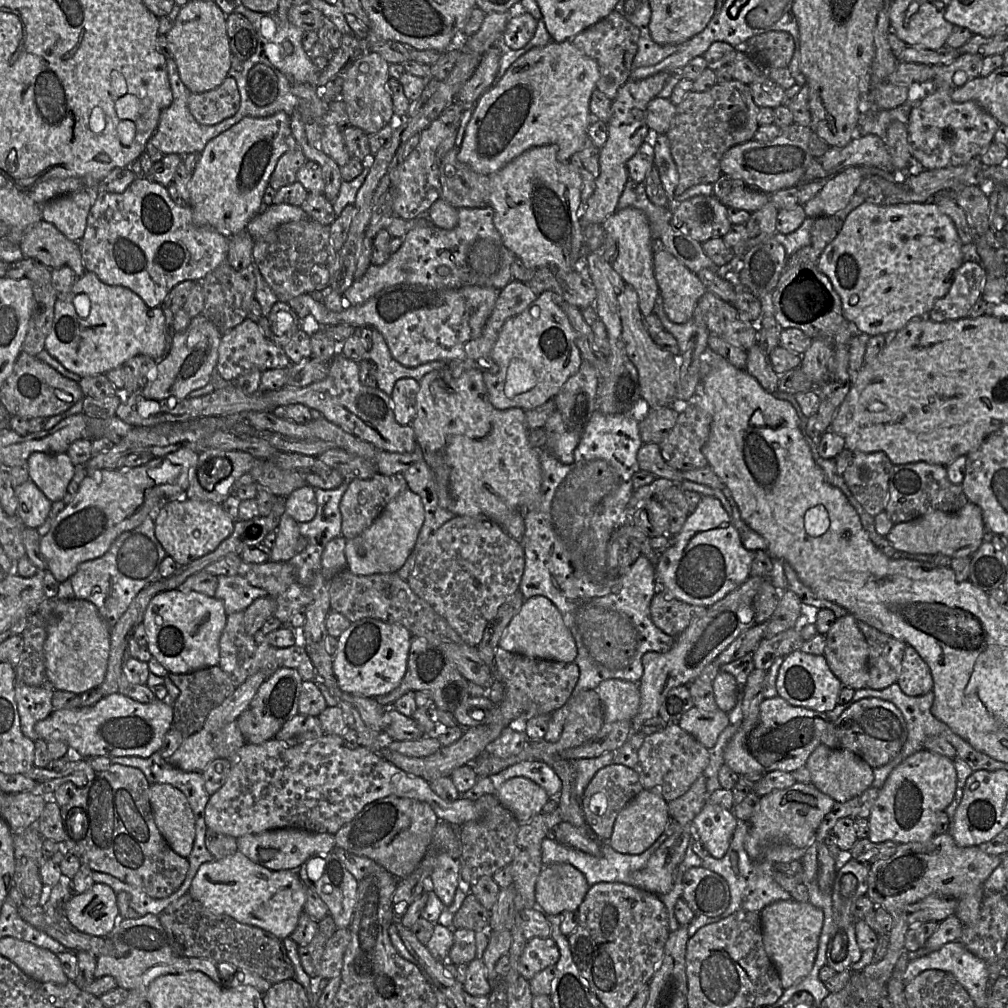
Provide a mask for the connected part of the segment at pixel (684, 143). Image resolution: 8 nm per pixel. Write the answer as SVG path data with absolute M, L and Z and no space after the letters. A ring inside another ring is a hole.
M734 79L725 83L716 83L707 91L689 92L676 106L676 112L666 133L671 155L679 173L679 184L675 189L675 195L679 196L698 184L714 184L723 174L720 162L725 152L735 145L754 139L760 126L759 112L760 107L755 103L749 85Z

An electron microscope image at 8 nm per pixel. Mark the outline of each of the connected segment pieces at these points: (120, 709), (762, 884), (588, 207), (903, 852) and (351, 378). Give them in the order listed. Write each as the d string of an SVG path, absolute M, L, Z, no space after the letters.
M115 693L103 697L90 707L54 710L47 718L36 723L35 732L39 739L43 739L46 742L65 742L77 756L83 758L90 756L108 756L110 758L114 756L137 756L148 758L160 750L164 737L171 729L172 724L172 703L156 699L151 703L144 704Z
M738 820L730 847L726 854L721 859L716 859L708 855L702 860L701 867L719 874L728 883L730 890L730 904L726 911L719 916L709 917L697 915L688 925L689 938L693 937L700 928L718 922L739 910L743 909L761 913L765 907L776 901L792 900L791 893L784 890L774 880L774 873L776 872L775 864L801 860L805 855L806 848L798 848L790 844L779 843L769 848L759 861L753 861L745 850L745 841L749 828L748 821Z
M659 72L641 80L629 80L618 90L612 101L611 117L607 122L608 138L599 149L599 176L596 187L580 213L582 229L589 224L600 224L617 211L617 203L629 179L627 161L632 158L644 141L650 136L646 124L646 109L648 103L656 98L673 73Z
M949 832L936 834L927 842L908 842L899 844L895 854L885 860L879 860L870 865L868 876L869 898L877 907L883 907L893 918L893 928L890 931L890 941L887 954L877 963L871 963L862 969L863 973L878 980L879 983L888 983L896 962L904 951L905 936L909 925L903 919L903 909L906 905L921 901L931 894L943 894L954 897L958 901L955 916L963 925L974 925L980 913L982 900L985 896L984 883L995 868L1001 863L1002 855L990 855L982 851L979 846L959 846Z
M337 353L330 361L328 375L305 387L284 386L278 390L262 390L269 399L270 412L280 406L303 404L318 410L325 419L338 425L346 433L372 444L376 448L394 453L412 453L416 436L411 425L400 425L393 413L391 396L378 387L364 386L359 378L359 363Z

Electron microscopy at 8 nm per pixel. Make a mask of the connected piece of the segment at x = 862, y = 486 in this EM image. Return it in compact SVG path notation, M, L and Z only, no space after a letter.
M844 448L835 461L837 473L864 510L873 517L884 511L894 466L889 457L882 451L864 453Z

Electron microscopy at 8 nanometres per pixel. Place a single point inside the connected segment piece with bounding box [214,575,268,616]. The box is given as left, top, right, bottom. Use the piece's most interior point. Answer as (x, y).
(236, 592)

